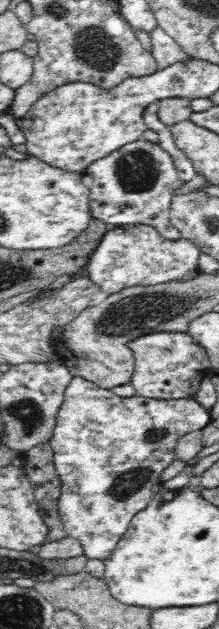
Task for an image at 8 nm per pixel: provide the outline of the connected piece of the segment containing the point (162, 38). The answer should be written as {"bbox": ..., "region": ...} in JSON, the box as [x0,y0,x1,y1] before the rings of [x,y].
{"bbox":[148,26,191,70],"region":[[[160,26],[148,32],[152,42],[152,52],[158,70],[180,62],[188,62],[191,57],[182,51],[176,41]]]}

